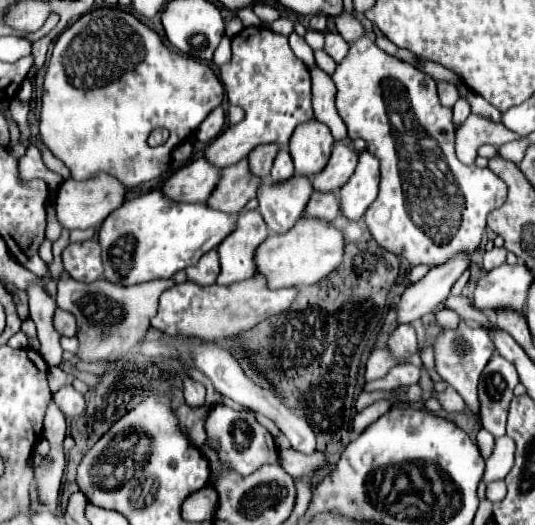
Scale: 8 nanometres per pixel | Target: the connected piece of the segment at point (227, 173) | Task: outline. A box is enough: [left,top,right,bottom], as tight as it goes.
[209,159,265,213]

